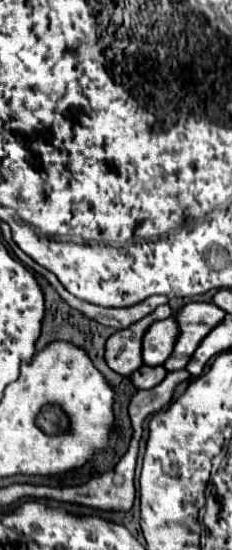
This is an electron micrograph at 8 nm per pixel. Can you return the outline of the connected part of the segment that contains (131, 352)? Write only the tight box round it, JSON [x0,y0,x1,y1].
[105,305,171,375]

